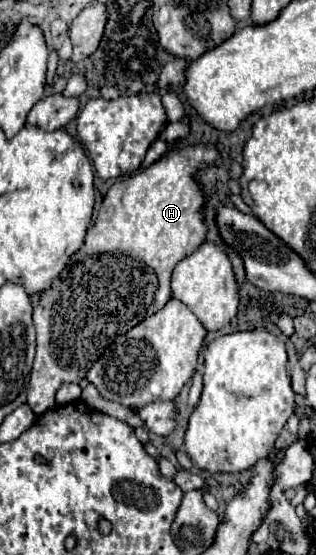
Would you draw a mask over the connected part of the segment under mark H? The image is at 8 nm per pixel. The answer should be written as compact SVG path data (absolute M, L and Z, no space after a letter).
M183 147L179 151L171 151L167 157L161 157L159 161L155 161L153 165L149 165L147 169L143 169L141 173L137 175L131 175L123 181L117 181L115 185L109 187L105 199L103 199L103 205L99 209L99 215L95 219L95 225L89 227L87 231L87 237L85 237L85 245L69 259L67 267L63 269L63 273L59 275L59 279L53 281L51 289L47 289L43 295L39 295L39 301L37 301L37 307L33 309L33 325L35 325L35 331L37 331L37 353L35 353L35 363L33 363L33 373L31 373L31 381L29 381L29 391L27 391L27 403L29 407L33 409L35 415L43 415L45 411L53 409L55 407L55 393L59 391L59 387L63 383L79 383L81 379L85 379L87 371L91 369L91 365L99 359L99 355L105 351L105 347L119 335L131 331L137 323L141 323L145 317L151 317L155 315L159 309L165 307L165 303L169 301L169 279L171 279L171 271L173 267L185 259L187 255L191 255L203 241L205 241L205 223L201 219L201 213L199 209L203 207L205 203L205 197L203 197L203 191L201 187L197 185L195 181L195 171L207 163L217 163L221 159L219 151L215 147Z

